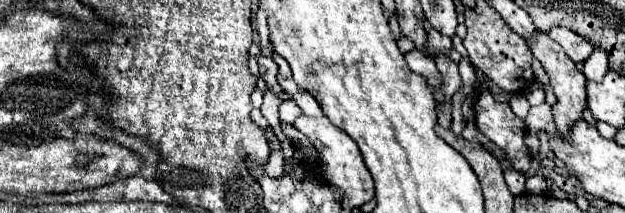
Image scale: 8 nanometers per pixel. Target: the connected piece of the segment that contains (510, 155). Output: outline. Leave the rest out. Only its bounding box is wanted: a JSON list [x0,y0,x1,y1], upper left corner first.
[475,90,531,174]

